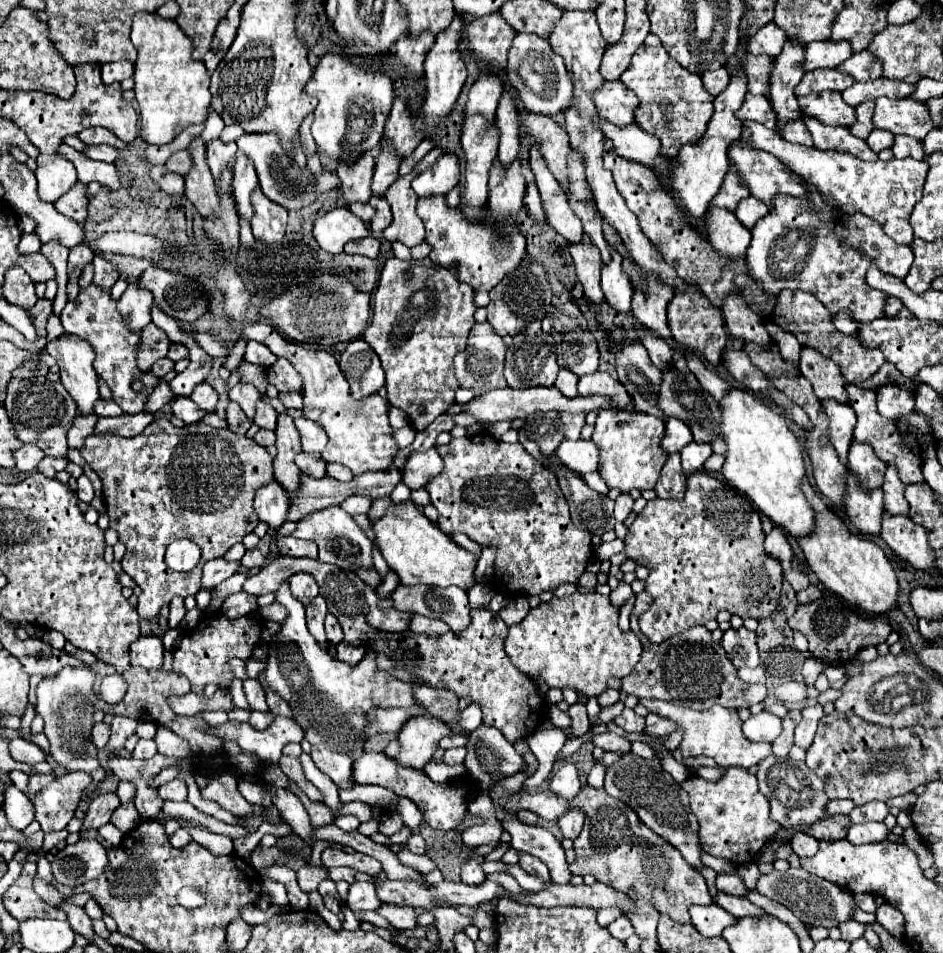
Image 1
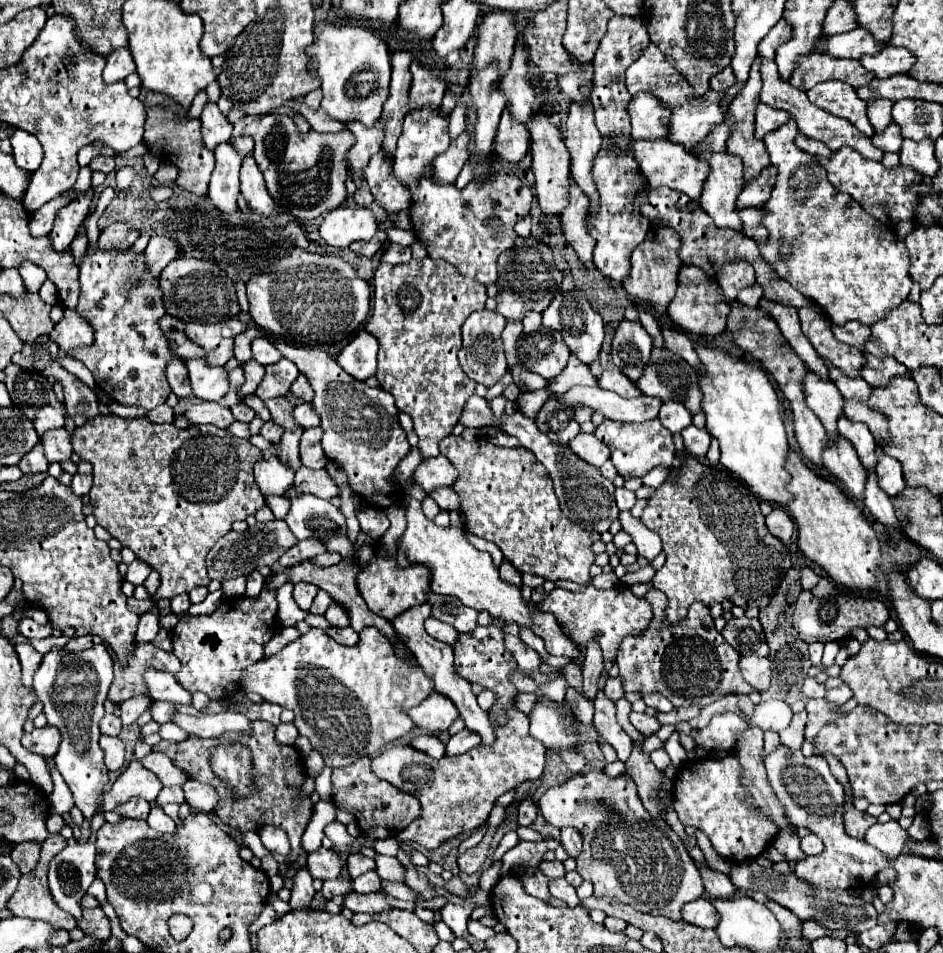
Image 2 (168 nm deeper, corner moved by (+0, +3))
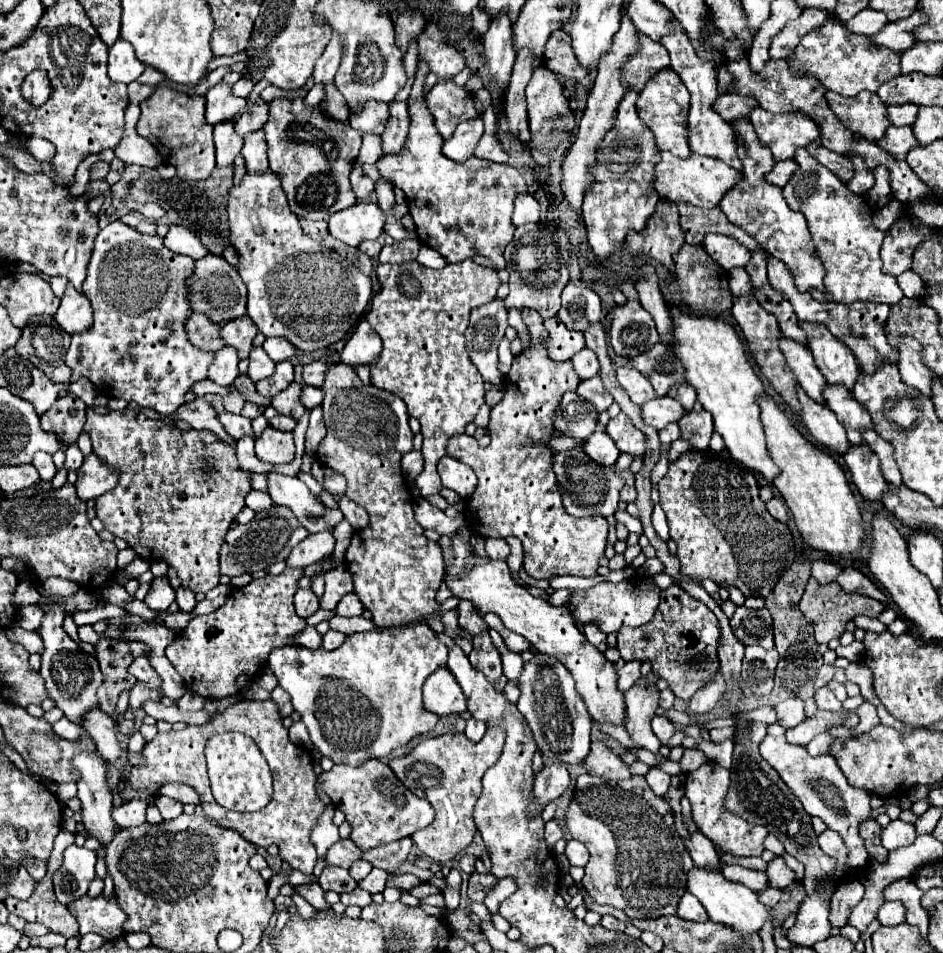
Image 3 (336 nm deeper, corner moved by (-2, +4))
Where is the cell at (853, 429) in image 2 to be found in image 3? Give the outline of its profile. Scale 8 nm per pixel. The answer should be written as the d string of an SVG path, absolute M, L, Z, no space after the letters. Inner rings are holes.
M826 383L824 401L826 401L828 409L832 409L838 417L838 421L844 425L844 429L848 433L848 441L852 445L862 443L860 431L864 427L872 427L872 421L870 421L870 413L866 413L866 407L858 405L858 401L854 401L854 395L850 393L850 389L846 389L844 385Z

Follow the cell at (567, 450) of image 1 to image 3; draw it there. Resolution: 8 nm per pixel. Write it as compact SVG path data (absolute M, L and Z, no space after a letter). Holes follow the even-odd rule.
M596 431L594 435L590 435L584 443L584 451L600 465L606 465L606 467L612 467L620 455L618 447L614 445L614 441L610 439L608 433L600 433Z

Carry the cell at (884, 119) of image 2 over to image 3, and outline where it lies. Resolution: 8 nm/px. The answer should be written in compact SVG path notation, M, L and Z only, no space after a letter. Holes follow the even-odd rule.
M906 103L906 105L890 105L888 107L888 119L892 121L892 125L900 127L900 125L914 125L918 115L918 105Z

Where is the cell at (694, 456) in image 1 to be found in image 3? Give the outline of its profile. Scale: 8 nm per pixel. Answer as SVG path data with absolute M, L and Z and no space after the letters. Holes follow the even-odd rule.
M690 411L686 413L682 419L680 419L680 431L682 431L682 437L686 441L690 441L690 445L698 451L706 451L708 449L708 443L710 443L710 437L714 433L714 427L712 427L712 415L708 411Z

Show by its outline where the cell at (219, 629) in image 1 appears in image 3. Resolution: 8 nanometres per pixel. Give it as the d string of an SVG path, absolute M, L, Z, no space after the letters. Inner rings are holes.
M286 567L280 575L266 575L262 579L252 579L246 587L234 589L220 609L212 611L210 615L194 617L188 623L188 627L182 633L178 633L174 643L166 647L166 657L170 659L174 669L182 675L188 689L206 699L222 699L228 695L238 695L266 667L266 657L270 655L272 649L296 645L294 635L304 631L306 627L306 619L296 615L292 603L292 597L298 591L298 581L302 577L304 569Z

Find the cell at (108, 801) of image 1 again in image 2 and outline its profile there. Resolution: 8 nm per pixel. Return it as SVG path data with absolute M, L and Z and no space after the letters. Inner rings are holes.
M132 758L130 766L120 774L120 778L112 784L112 788L104 792L102 812L110 812L134 796L142 796L150 804L154 804L160 788L162 788L160 780Z

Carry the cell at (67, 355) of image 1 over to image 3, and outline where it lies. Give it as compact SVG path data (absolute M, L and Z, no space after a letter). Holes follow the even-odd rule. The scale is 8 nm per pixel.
M68 285L54 317L58 325L70 335L90 329L92 327L92 307L90 307L88 297L82 291L74 289L74 285Z

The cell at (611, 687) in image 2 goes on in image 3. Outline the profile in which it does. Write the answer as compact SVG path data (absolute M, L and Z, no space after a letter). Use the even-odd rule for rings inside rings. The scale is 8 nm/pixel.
M628 661L618 671L618 689L620 691L628 691L634 685L634 681L640 677L640 667L642 667L640 661Z

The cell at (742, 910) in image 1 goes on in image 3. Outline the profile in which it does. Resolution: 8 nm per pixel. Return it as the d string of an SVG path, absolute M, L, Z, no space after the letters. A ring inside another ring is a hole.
M702 831L690 833L690 837L686 837L684 843L686 843L690 857L694 859L694 863L698 867L718 867L720 865L718 853L716 853L712 841Z

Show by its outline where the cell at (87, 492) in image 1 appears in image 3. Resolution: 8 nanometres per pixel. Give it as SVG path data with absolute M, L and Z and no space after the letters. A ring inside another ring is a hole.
M92 453L84 457L84 463L78 469L78 481L76 481L78 497L82 501L98 499L102 493L108 493L118 485L118 475L120 475L118 469L102 463L98 455Z

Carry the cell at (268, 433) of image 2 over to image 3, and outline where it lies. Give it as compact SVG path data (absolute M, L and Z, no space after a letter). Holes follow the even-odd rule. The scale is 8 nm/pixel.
M276 415L274 419L270 419L270 425L274 429L280 429L280 431L294 431L298 421L294 421L292 417L284 417L284 415Z

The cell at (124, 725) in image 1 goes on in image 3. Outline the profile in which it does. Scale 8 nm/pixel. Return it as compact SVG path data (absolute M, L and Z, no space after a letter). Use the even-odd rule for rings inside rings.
M136 683L134 689L130 691L130 707L132 709L142 709L142 703L148 701L148 699L160 701L162 699L162 691L160 689L150 689L144 683Z

